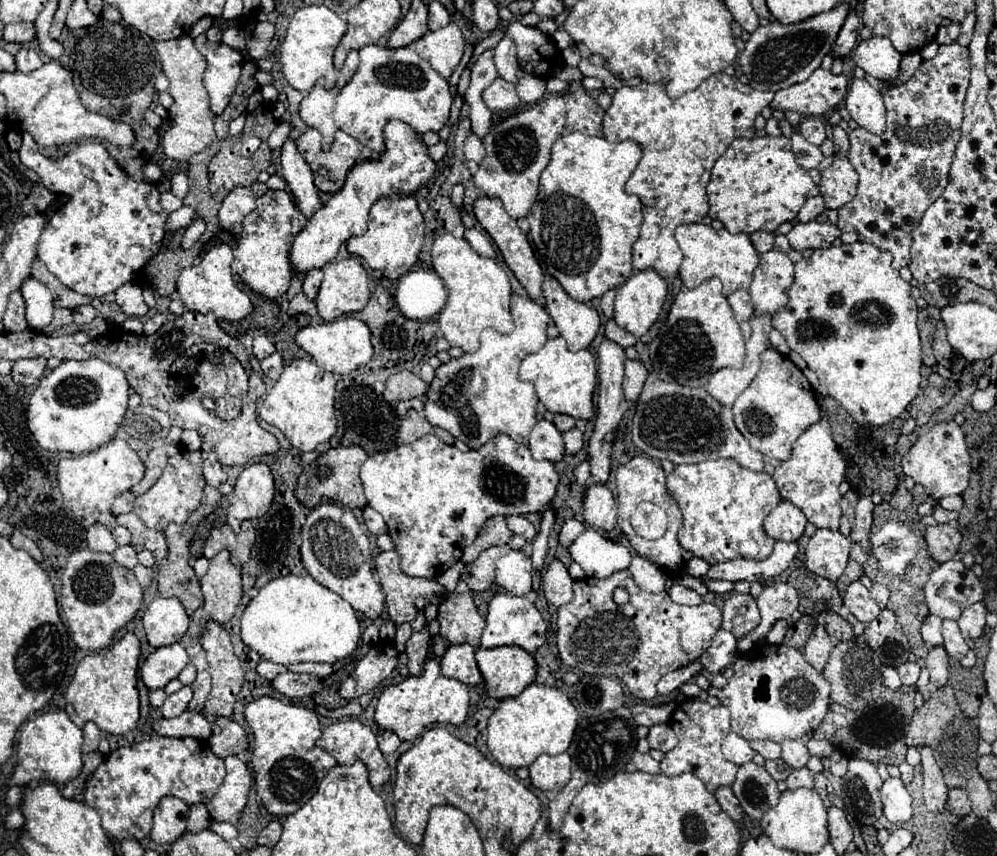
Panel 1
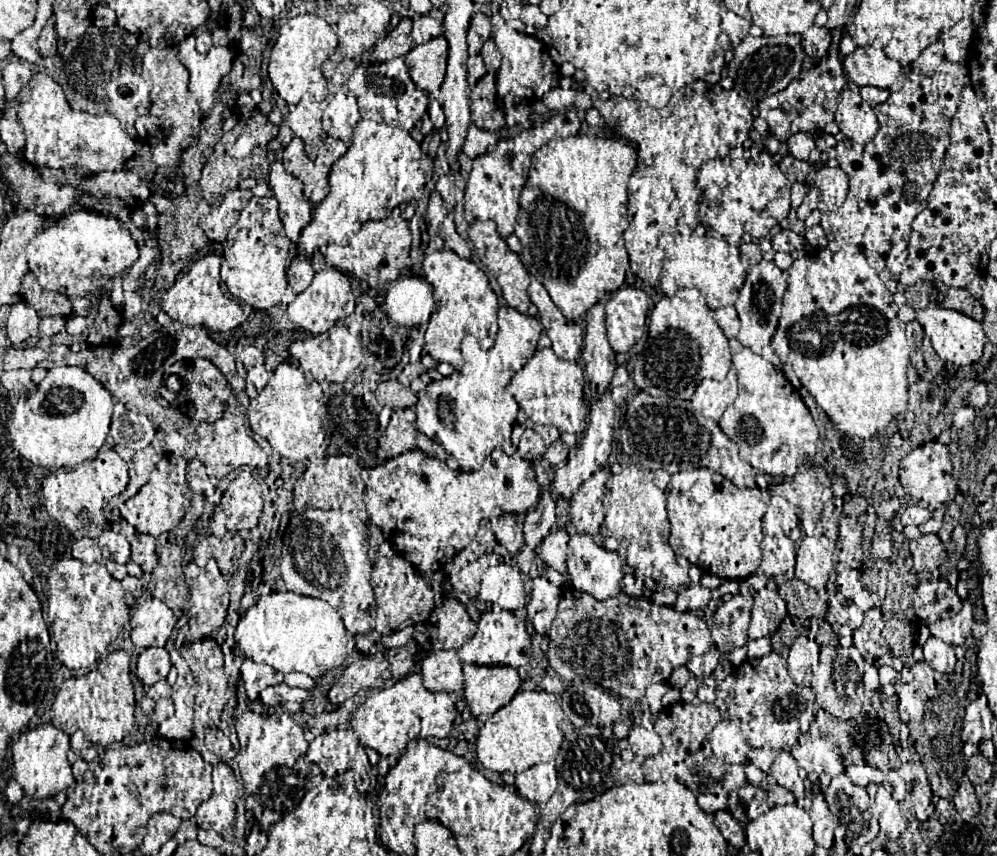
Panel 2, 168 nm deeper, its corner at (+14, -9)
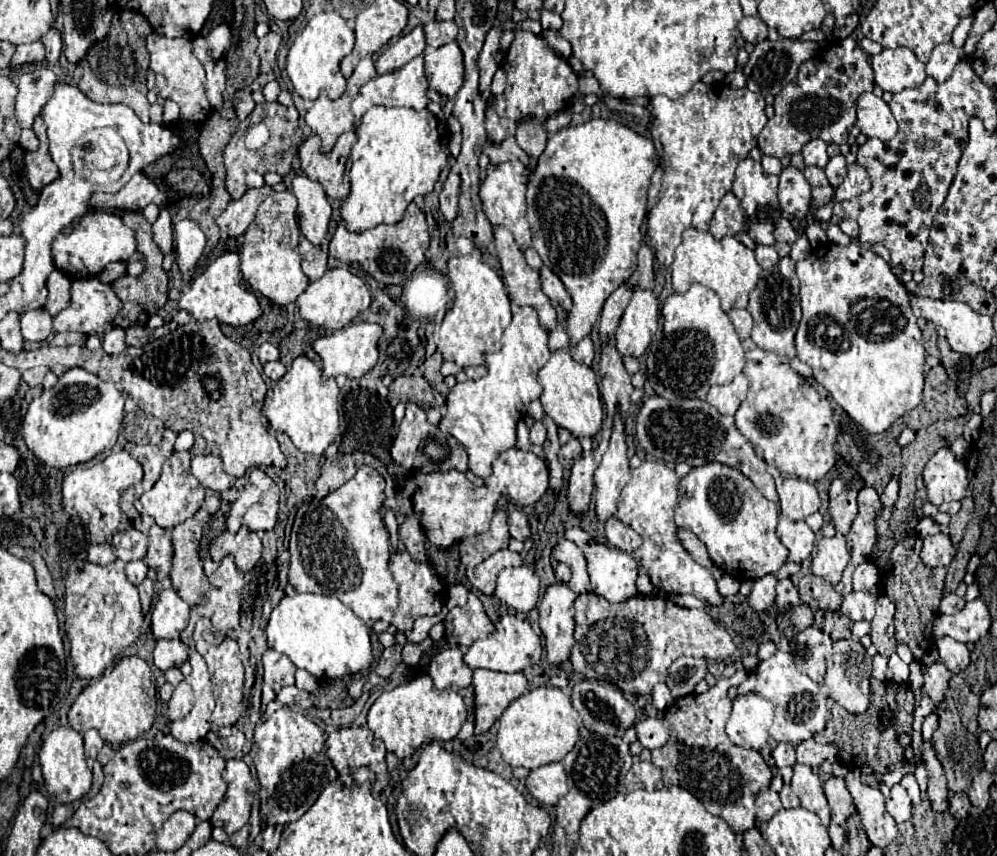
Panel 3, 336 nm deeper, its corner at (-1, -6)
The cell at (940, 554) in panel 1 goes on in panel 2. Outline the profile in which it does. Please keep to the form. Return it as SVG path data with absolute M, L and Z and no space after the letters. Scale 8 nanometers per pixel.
M922 534L918 540L910 542L910 554L916 572L934 572L946 556L944 544L936 538L936 534Z

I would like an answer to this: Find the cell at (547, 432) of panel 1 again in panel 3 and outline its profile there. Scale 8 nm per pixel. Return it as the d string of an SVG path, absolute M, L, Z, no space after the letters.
M535 421L535 425L531 427L531 443L543 445L545 439L547 439L547 429L545 429L543 421Z

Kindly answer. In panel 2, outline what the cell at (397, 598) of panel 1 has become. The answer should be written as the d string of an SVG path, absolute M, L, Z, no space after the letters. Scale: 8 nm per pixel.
M396 554L394 558L376 558L370 574L370 584L376 598L376 608L378 608L376 610L378 634L388 636L394 630L402 628L406 620L426 622L430 618L430 612L434 608L434 592L428 586L428 582L422 578L422 574L402 558L402 554Z

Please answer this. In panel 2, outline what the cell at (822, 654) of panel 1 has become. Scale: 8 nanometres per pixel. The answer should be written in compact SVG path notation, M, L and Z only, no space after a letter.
M798 636L788 648L788 674L798 686L806 686L812 680L812 662L818 658L818 644L808 636Z

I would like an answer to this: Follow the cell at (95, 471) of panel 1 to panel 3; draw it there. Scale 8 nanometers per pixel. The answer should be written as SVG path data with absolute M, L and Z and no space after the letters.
M113 451L107 459L91 467L75 467L63 481L63 507L69 515L79 517L89 527L91 543L111 543L111 537L121 529L123 513L119 509L121 493L143 479L143 469L127 451Z

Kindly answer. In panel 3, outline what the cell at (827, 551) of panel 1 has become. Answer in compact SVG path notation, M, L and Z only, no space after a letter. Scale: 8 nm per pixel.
M837 533L835 537L823 537L815 545L811 571L831 585L837 585L849 559L851 555L845 549L845 537L841 533Z

